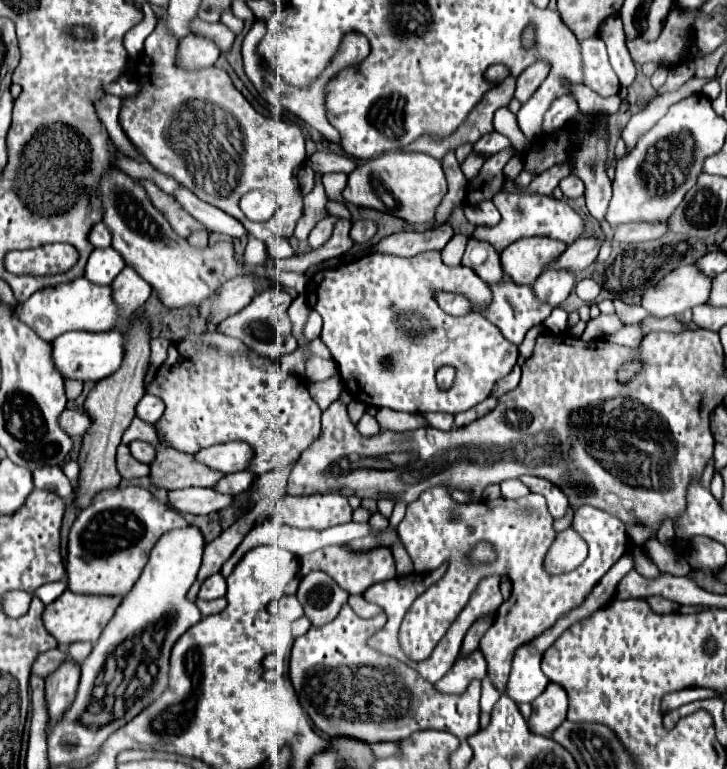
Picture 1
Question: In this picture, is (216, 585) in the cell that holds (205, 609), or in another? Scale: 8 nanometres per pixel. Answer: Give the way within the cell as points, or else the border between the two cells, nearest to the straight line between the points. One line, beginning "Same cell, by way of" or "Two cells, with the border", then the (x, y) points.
Two cells, with the border (197, 598), (201, 600), (211, 601), (212, 599), (219, 599), (225, 597)

